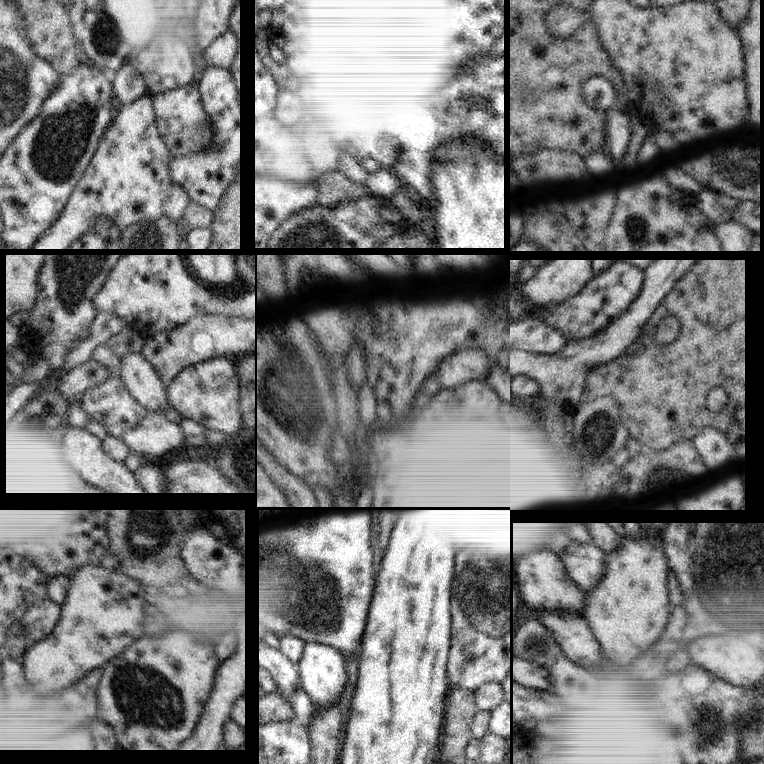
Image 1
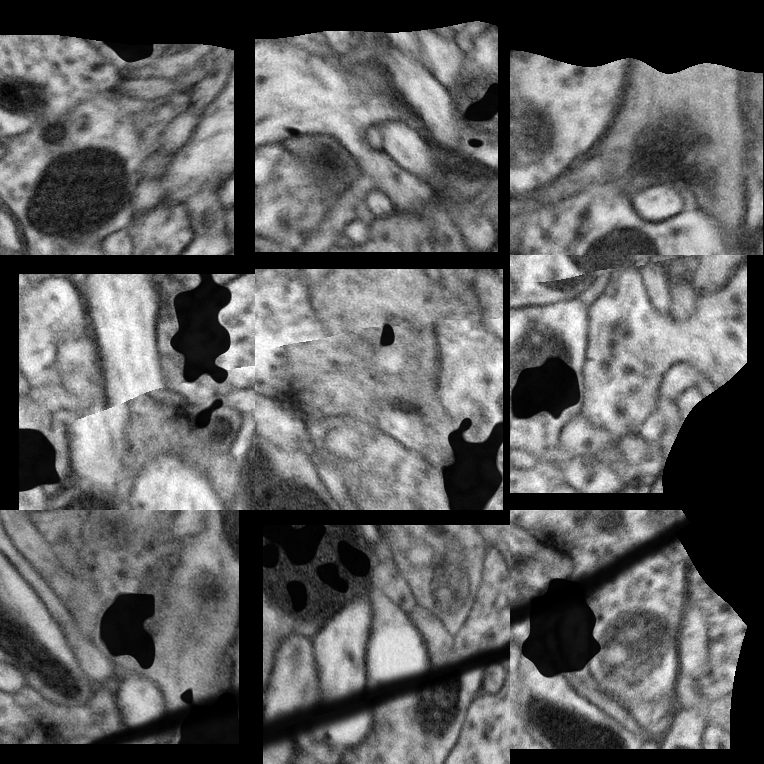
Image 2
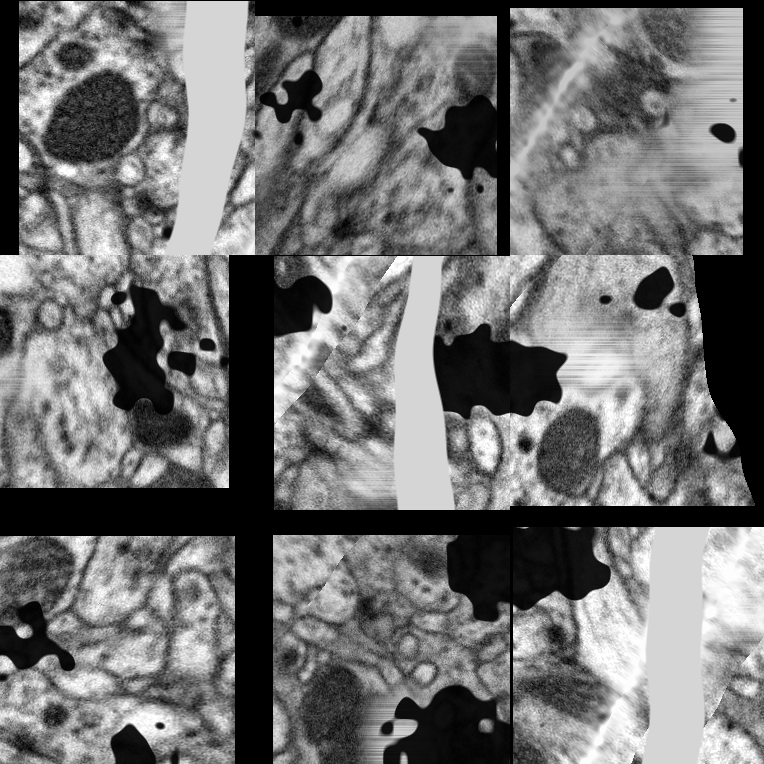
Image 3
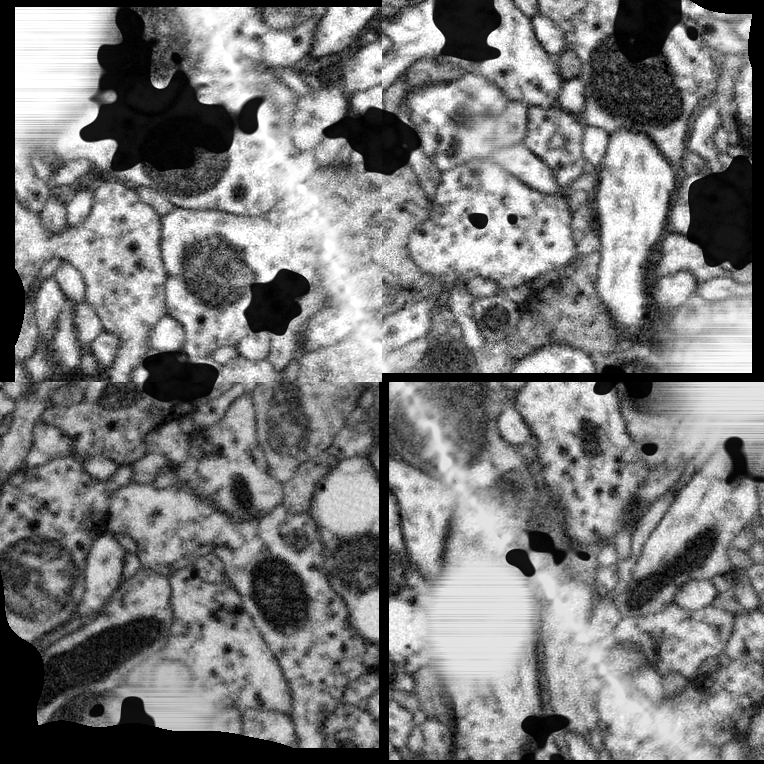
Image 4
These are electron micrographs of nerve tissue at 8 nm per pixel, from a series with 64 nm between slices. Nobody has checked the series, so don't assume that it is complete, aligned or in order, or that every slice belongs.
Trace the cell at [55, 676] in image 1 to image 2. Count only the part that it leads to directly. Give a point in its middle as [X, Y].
[276, 93]

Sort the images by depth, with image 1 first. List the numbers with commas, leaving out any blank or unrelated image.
1, 4, 2, 3

